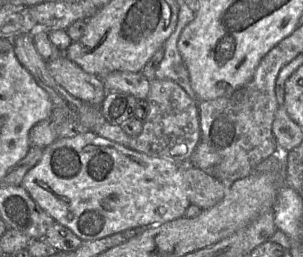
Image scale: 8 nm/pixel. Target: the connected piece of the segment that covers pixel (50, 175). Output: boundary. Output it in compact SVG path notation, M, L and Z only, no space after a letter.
M85 131L80 134L78 134L75 137L70 138L58 138L56 141L48 145L46 148L43 149L43 155L40 159L40 161L30 170L27 172L27 174L24 176L23 181L21 183L21 186L29 193L29 195L35 200L35 202L47 213L49 214L55 222L58 222L59 224L67 227L69 230L71 230L76 236L78 236L82 241L95 241L99 240L108 236L111 236L116 233L124 232L128 229L133 229L136 227L152 227L157 224L163 224L166 222L169 222L171 220L175 220L177 218L183 217L185 214L186 209L191 205L188 197L188 182L186 181L186 173L185 173L185 167L188 164L180 164L177 162L173 162L164 158L158 158L158 157L152 157L145 153L130 149L128 147L123 146L122 144L119 144L117 142L114 142L112 140L100 137L93 131Z

